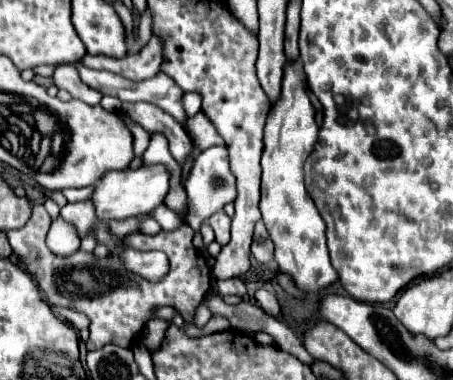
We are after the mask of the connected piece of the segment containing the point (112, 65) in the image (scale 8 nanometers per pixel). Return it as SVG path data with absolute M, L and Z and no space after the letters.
M152 36L150 42L132 56L126 58L108 58L108 56L90 56L86 54L82 60L84 66L94 70L108 70L114 74L120 74L128 80L142 82L160 72L162 66L162 40L158 36Z

